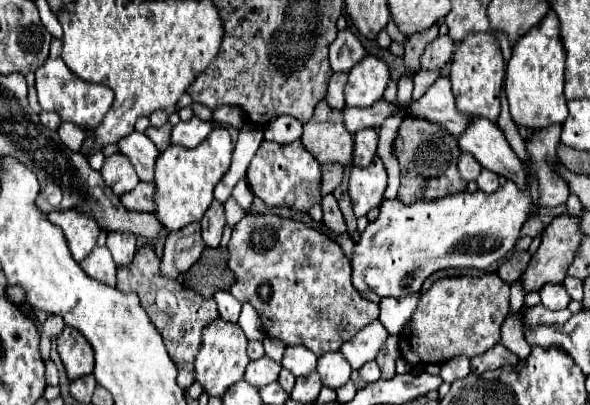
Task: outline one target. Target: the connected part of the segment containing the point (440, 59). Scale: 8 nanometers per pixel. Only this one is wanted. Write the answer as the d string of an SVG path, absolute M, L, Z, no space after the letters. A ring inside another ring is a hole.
M438 35L420 55L420 69L442 69L452 59L452 53L454 41L448 35Z

